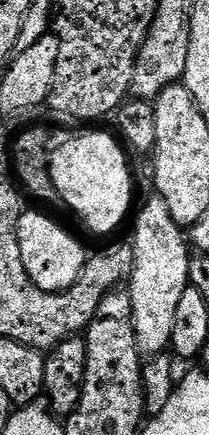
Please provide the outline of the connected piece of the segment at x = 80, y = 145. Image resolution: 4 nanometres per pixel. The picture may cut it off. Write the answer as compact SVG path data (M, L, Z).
M86 133L75 141L64 142L59 149L57 146L50 154L52 183L61 204L71 205L78 212L79 219L94 233L110 233L121 227L126 216L131 216L134 185L130 182L126 157L122 154L123 146L119 138L114 137L106 133Z

